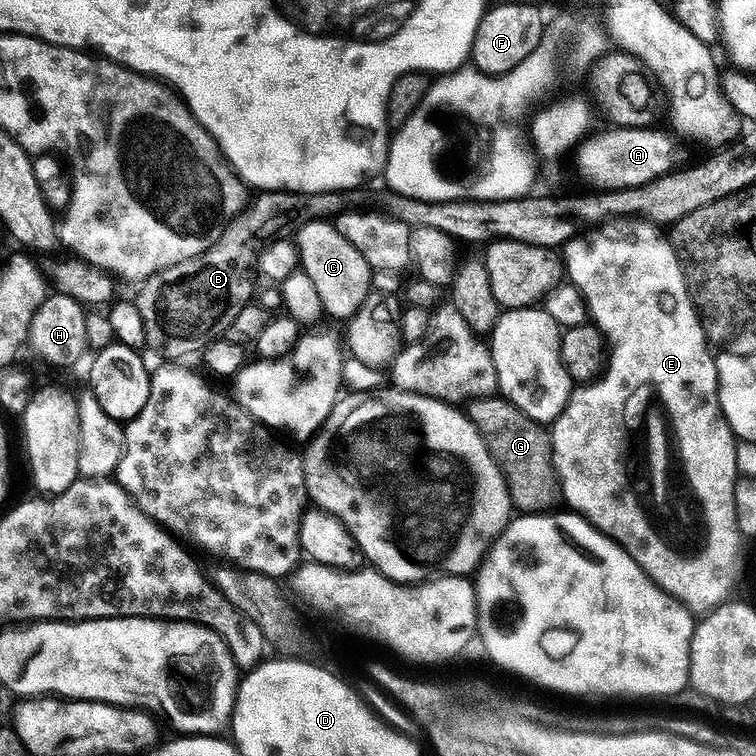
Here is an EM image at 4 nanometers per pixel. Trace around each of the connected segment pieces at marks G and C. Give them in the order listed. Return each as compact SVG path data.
M503 395L480 396L467 401L468 420L480 432L494 462L500 468L513 509L520 514L544 514L557 507L561 499L556 468L552 464L552 438L549 429L531 420Z
M331 219L306 220L299 225L294 235L299 267L314 282L314 290L318 290L320 307L325 313L337 316L340 322L347 321L356 313L358 306L373 291L372 276L374 269L368 265L366 258L338 234L335 223Z

